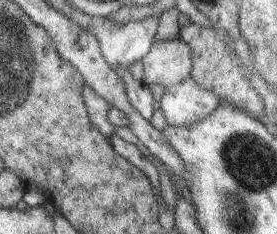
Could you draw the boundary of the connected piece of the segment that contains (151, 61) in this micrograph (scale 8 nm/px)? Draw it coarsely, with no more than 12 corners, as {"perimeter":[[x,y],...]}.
{"perimeter":[[154,41],[141,59],[144,84],[164,88],[188,77],[188,43]]}

